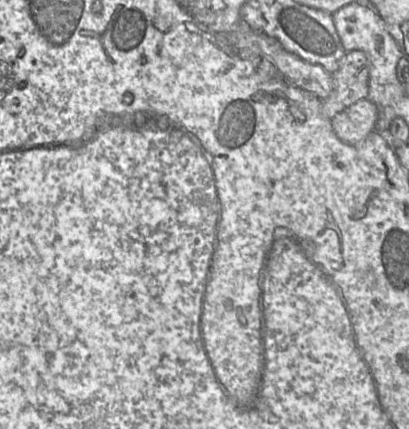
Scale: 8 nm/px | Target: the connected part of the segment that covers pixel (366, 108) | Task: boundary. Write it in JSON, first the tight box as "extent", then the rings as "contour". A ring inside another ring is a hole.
{"extent":[331,98,378,145],"contour":[[[366,98],[337,113],[331,122],[336,136],[342,142],[356,145],[376,130],[377,120],[378,108]]]}

